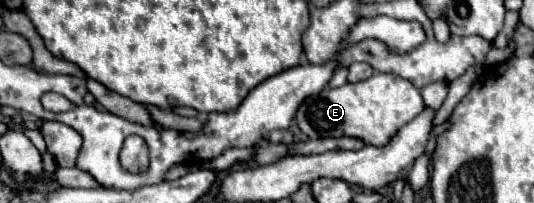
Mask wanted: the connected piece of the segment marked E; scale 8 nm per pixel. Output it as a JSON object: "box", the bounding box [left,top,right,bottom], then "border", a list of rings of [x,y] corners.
{"box":[295,72,423,148],"border":[[[375,72],[369,80],[345,84],[341,88],[325,88],[321,94],[307,98],[299,106],[295,122],[309,138],[353,136],[365,144],[381,148],[391,140],[391,136],[395,136],[395,132],[399,132],[403,124],[423,112],[423,108],[423,98],[409,80]]]}

